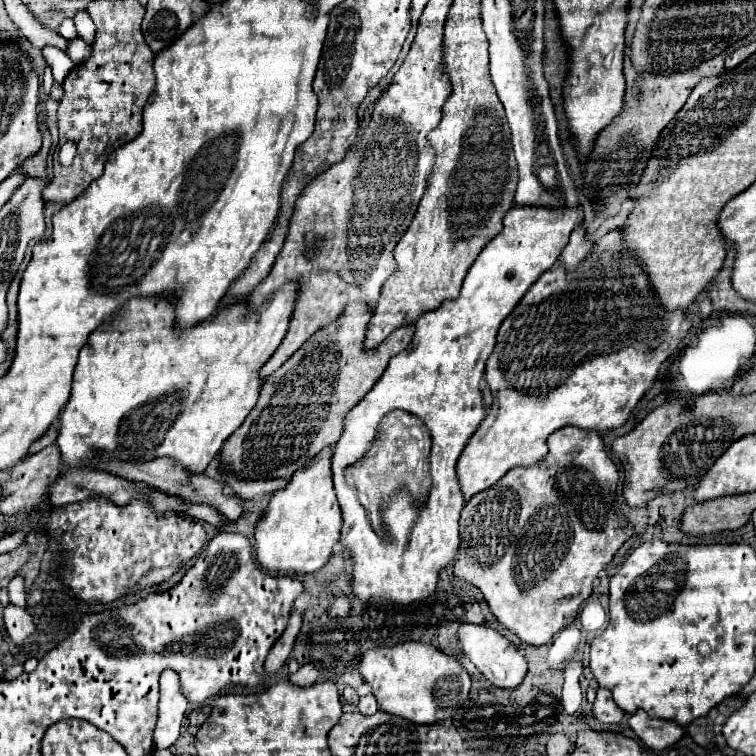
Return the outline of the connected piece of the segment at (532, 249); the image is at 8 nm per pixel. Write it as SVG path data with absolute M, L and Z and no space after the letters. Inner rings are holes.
M514 206L508 210L504 218L504 230L484 246L484 250L478 254L476 262L466 274L466 280L462 284L462 290L458 298L444 300L436 310L430 310L422 314L416 320L416 332L410 346L396 354L396 358L390 360L386 372L382 378L374 384L374 388L348 412L344 420L344 434L334 444L334 456L332 456L332 474L334 474L334 488L336 496L344 514L344 526L342 526L342 538L346 552L352 560L352 582L354 582L354 594L360 600L370 598L388 598L398 604L410 604L414 600L426 598L434 592L440 570L454 560L454 554L460 544L458 534L458 520L460 512L464 508L464 496L460 492L458 476L456 476L456 462L470 440L470 436L478 430L480 422L486 418L484 402L482 402L482 390L480 380L484 378L486 360L492 354L492 348L496 344L496 332L504 318L514 310L514 306L520 302L520 298L526 294L526 290L544 274L552 264L558 260L562 250L568 244L568 238L576 226L584 222L584 208L544 208L544 206ZM392 410L404 410L414 416L418 416L424 426L428 428L432 436L432 452L430 452L430 472L432 472L432 486L428 492L428 498L424 504L416 504L416 498L408 492L408 488L398 488L392 492L392 496L386 500L382 508L382 524L386 534L378 536L374 528L370 526L370 518L366 514L366 508L358 502L358 496L354 488L350 488L344 480L344 468L356 464L362 460L368 452L368 446L374 444L378 436L378 428L382 418Z

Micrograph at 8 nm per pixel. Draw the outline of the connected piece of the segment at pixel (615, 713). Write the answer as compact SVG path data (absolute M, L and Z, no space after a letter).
M598 688L596 702L592 704L592 714L598 722L610 726L610 724L618 724L622 720L624 710L618 708L618 704L612 698L612 692L608 692L604 688Z

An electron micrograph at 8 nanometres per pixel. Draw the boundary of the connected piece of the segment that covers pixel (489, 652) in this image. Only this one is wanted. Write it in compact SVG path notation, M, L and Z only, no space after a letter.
M464 624L458 630L458 638L462 644L464 654L476 664L476 668L486 676L486 680L490 680L494 686L500 688L516 688L526 672L528 672L528 662L524 658L524 654L508 640L504 638L500 632L496 632L490 626L478 626L478 624Z

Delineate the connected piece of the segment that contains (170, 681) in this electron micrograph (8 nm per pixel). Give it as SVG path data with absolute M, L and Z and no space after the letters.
M164 670L160 674L160 701L158 720L154 730L156 748L170 748L180 734L182 718L186 714L186 698L180 694L178 674L174 670Z

